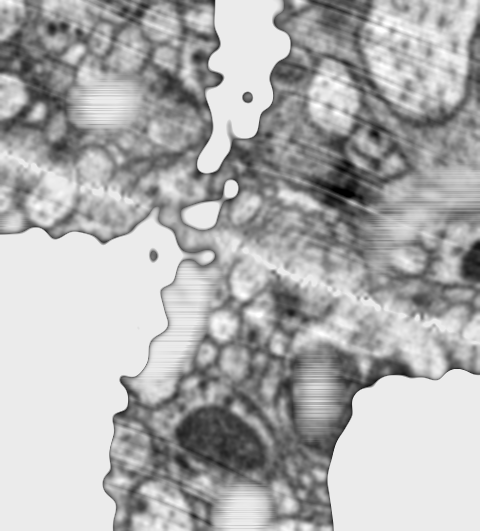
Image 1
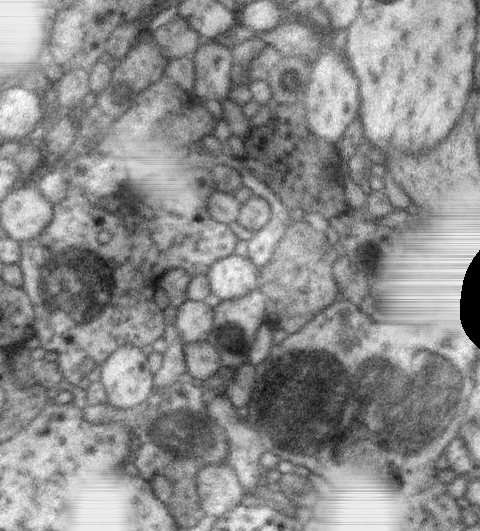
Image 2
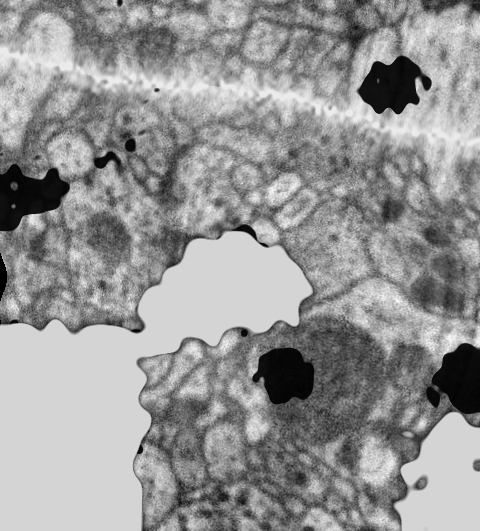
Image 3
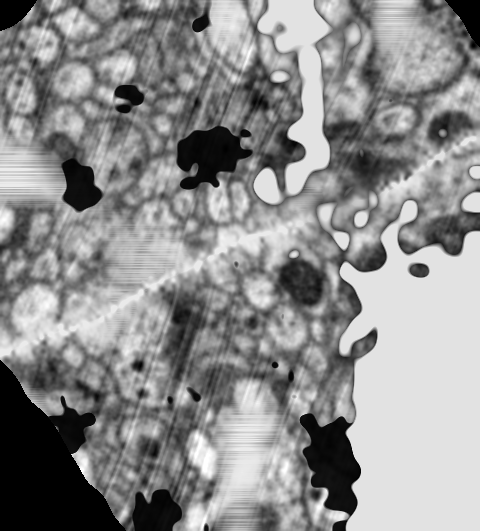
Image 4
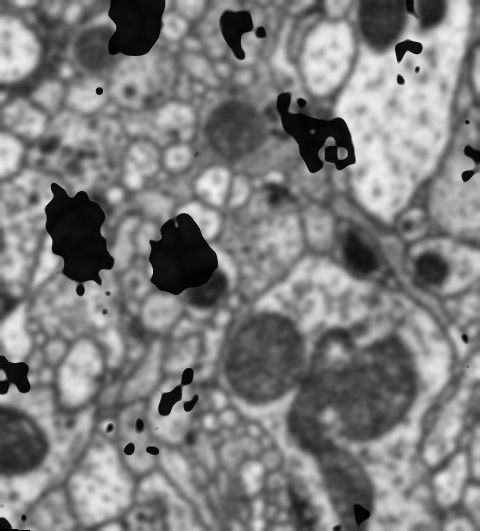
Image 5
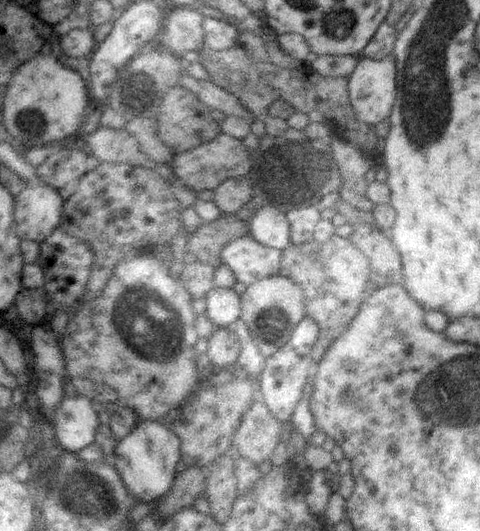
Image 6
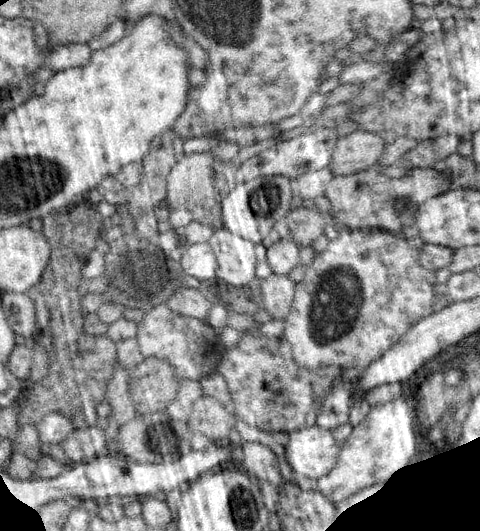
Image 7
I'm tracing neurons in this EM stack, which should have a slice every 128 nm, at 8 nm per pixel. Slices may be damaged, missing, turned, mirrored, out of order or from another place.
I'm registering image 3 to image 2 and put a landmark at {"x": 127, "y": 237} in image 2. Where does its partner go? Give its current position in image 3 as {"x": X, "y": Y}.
{"x": 157, "y": 202}

